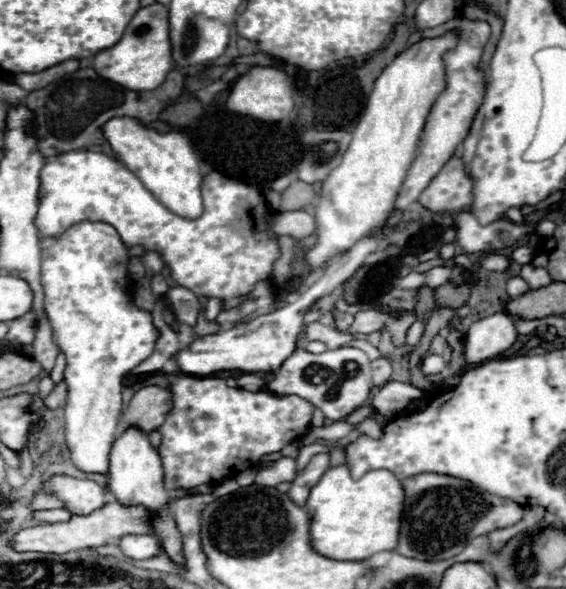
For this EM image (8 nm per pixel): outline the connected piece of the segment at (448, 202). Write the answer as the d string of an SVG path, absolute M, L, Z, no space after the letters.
M452 158L440 174L420 194L420 202L430 212L458 212L472 202L472 180L464 174L464 162Z

